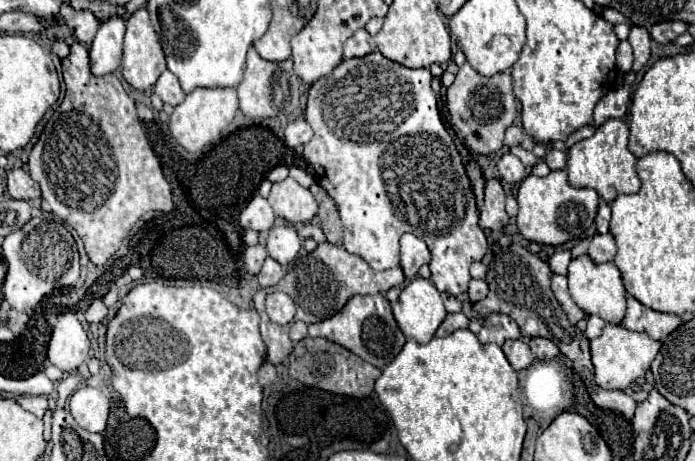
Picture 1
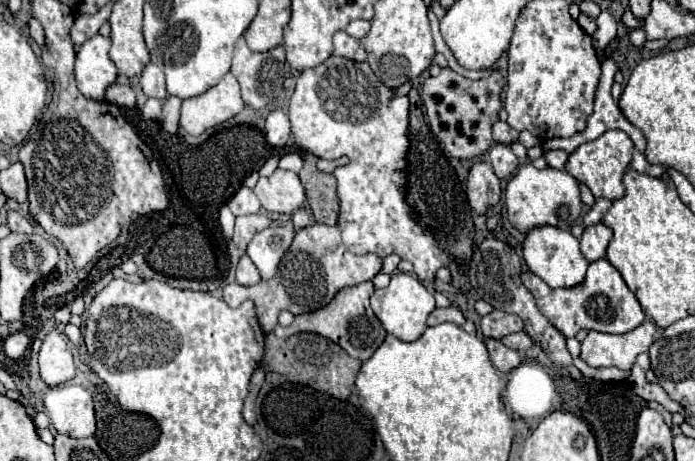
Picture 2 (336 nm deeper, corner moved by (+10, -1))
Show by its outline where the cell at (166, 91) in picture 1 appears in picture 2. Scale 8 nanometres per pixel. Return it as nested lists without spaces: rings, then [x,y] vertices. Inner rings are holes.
[[[148,63],[144,67],[142,77],[140,77],[140,85],[148,97],[156,97],[160,101],[164,101],[168,97],[168,91],[164,85],[164,71],[154,63]]]

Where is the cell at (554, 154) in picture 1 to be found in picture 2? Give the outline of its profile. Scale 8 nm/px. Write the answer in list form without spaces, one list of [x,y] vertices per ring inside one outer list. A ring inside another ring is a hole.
[[[544,151],[544,159],[552,169],[564,169],[564,163],[568,159],[566,151]]]

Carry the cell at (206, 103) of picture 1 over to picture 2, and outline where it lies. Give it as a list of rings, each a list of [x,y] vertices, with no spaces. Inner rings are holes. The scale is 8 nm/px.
[[[226,73],[222,81],[206,93],[182,101],[180,127],[188,135],[202,135],[206,129],[228,121],[242,109],[244,101],[240,97],[240,85],[232,73]]]

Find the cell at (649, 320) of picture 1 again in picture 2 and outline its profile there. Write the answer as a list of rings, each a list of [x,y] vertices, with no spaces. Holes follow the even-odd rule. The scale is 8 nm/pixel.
[[[608,259],[590,263],[584,285],[570,289],[552,289],[538,275],[522,273],[522,283],[532,291],[540,313],[564,335],[574,337],[580,329],[594,329],[604,333],[628,333],[644,323],[644,311],[636,295],[626,287],[622,275],[610,265]]]

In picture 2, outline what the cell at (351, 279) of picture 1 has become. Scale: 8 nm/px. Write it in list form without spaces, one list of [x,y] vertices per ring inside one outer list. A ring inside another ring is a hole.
[[[310,225],[304,227],[296,233],[286,257],[282,259],[282,265],[278,267],[276,275],[272,279],[262,279],[258,285],[252,287],[226,287],[224,289],[224,301],[228,305],[242,305],[246,299],[252,299],[256,303],[256,317],[264,333],[272,333],[274,327],[278,325],[278,313],[280,311],[290,311],[294,315],[300,313],[310,313],[318,311],[324,305],[332,301],[332,297],[352,285],[360,285],[364,281],[372,281],[382,269],[382,259],[378,255],[354,255],[350,253],[342,241],[340,241],[340,231],[338,227],[328,227],[328,225]],[[318,249],[326,251],[318,251]],[[308,255],[308,257],[304,257]],[[310,259],[310,261],[308,261]],[[322,265],[322,269],[320,269]]]

